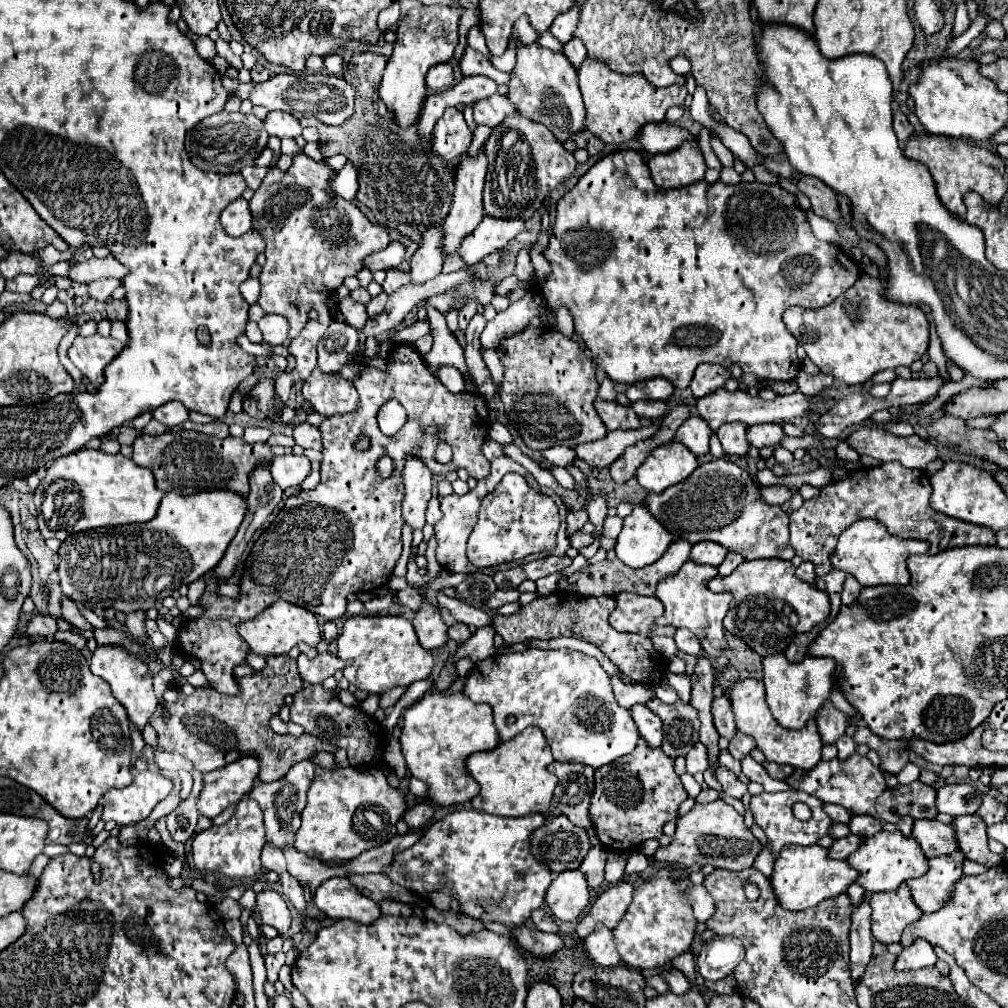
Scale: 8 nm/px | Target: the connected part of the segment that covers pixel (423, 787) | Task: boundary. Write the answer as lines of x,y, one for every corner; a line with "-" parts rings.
415,777
409,778
409,791
416,798
427,799
427,790
428,787
423,781
420,781

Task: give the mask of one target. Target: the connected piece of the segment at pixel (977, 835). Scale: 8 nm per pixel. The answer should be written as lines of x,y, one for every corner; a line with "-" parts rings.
962,815
962,817
954,817
952,827
956,829
956,839
962,845
962,853
966,855
966,859
982,863
984,867
994,867
998,863
1002,863
1000,855
994,855
988,849
988,837
986,837
986,827
980,819
976,819
976,815

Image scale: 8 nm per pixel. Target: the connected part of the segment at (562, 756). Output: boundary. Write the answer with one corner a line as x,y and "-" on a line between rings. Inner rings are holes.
530,649
524,653
512,653
512,655
492,655
474,665
474,669
468,673
462,693
472,699
474,703
488,703
494,711
494,725
498,731
500,741
508,741
516,737
520,731
524,731
530,725
536,725
542,729
544,737
548,739
548,745
552,747
554,761
558,763
582,763
590,767
602,767
606,763
612,763
614,759
630,753
636,747
638,741
638,729
634,727
632,715
628,709
618,707
610,677
604,673
600,663
594,657
588,657
580,651
570,649
556,649
556,651
544,651
544,649
-
514,715
514,725
506,725
506,717

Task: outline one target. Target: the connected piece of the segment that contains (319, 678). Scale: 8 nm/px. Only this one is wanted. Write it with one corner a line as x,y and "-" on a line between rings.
300,653
298,661
298,671
304,681
308,683
322,683
324,679
332,677
338,669
346,667
346,661
332,653
318,653
314,659
308,659
306,655

